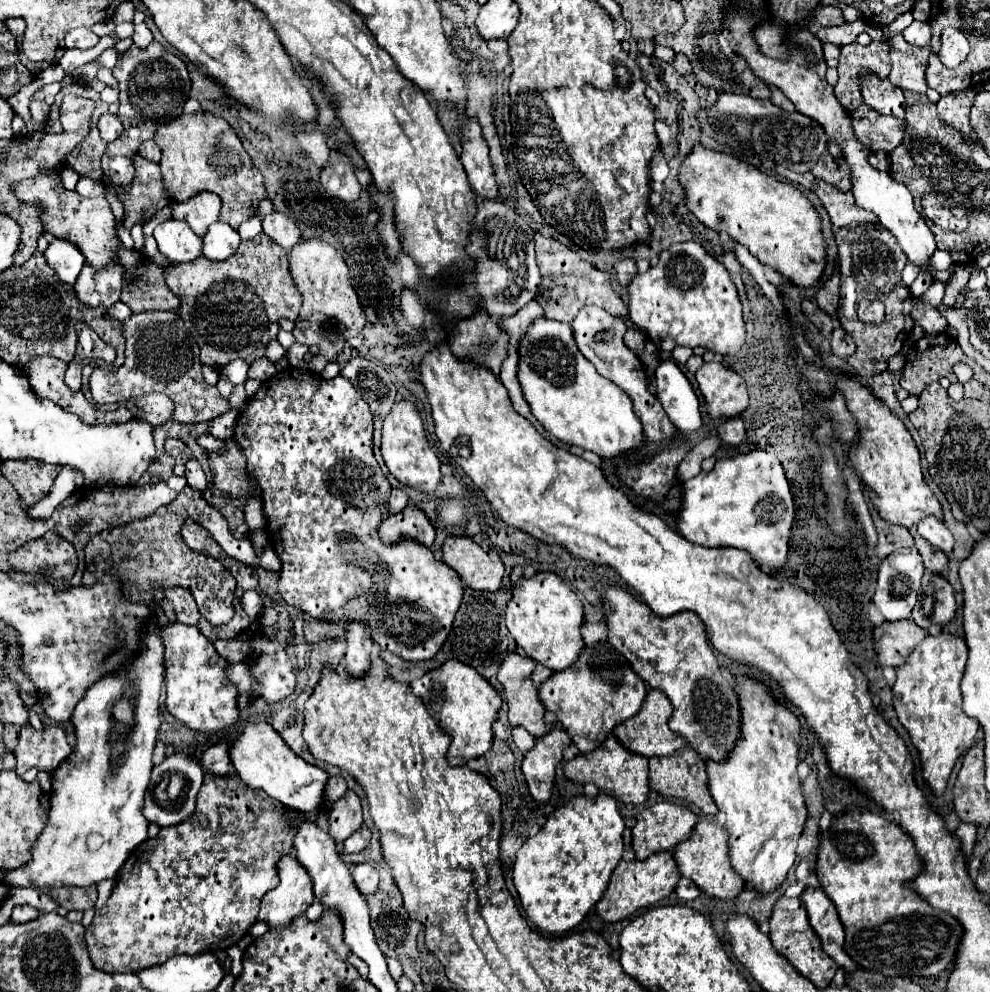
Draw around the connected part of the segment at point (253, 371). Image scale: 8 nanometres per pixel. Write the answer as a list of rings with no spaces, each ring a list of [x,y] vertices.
[[[257,358],[257,360],[251,364],[247,378],[255,378],[255,380],[261,380],[261,382],[263,382],[263,380],[269,380],[275,372],[277,372],[275,364],[271,364],[271,362],[265,360],[265,358]]]

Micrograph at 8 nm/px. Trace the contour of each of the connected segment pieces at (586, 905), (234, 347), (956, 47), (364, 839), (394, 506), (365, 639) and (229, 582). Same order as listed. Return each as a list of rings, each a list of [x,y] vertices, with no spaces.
[[[575,796],[559,806],[539,834],[519,848],[513,882],[525,914],[537,930],[565,934],[583,922],[587,912],[605,894],[609,878],[621,860],[623,830],[625,822],[613,796]]]
[[[269,236],[241,242],[239,250],[223,262],[199,256],[189,264],[177,264],[165,270],[171,292],[181,300],[179,314],[201,348],[201,362],[217,368],[235,358],[261,356],[269,340],[279,332],[279,320],[297,320],[301,310],[301,292],[289,274],[287,252]]]
[[[943,28],[941,30],[941,48],[938,57],[947,68],[959,66],[969,54],[969,42],[965,34],[957,28]]]
[[[363,824],[355,834],[351,834],[351,836],[343,842],[343,850],[345,850],[345,854],[361,852],[363,848],[369,846],[369,838],[371,838],[371,830],[369,830],[367,824]]]
[[[391,490],[389,496],[389,514],[397,514],[407,506],[407,494],[403,490]]]
[[[347,622],[345,626],[345,640],[347,640],[347,652],[345,652],[345,668],[349,674],[361,676],[369,670],[369,656],[373,648],[371,630],[367,624],[361,622]]]
[[[187,486],[171,504],[157,508],[153,516],[131,520],[125,526],[101,532],[97,538],[91,538],[85,546],[85,568],[89,570],[89,564],[93,564],[93,570],[85,572],[85,584],[91,584],[99,576],[105,574],[119,574],[125,582],[125,590],[131,590],[129,600],[143,604],[143,606],[155,606],[165,598],[165,590],[173,586],[189,588],[195,596],[199,612],[213,624],[221,626],[227,624],[233,618],[233,592],[235,592],[235,578],[233,574],[219,562],[209,556],[203,556],[199,552],[193,552],[181,538],[181,526],[183,522],[191,518],[199,522],[203,528],[207,528],[211,534],[215,534],[221,548],[235,558],[237,562],[245,566],[257,566],[259,558],[255,554],[255,548],[251,546],[249,538],[237,540],[229,532],[227,520],[219,510],[209,506],[201,492]]]

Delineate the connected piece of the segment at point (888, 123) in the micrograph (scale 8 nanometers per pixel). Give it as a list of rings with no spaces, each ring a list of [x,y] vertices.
[[[867,104],[859,106],[853,114],[853,128],[857,138],[869,146],[869,150],[895,150],[905,134],[905,122],[895,116],[883,116],[869,108]]]

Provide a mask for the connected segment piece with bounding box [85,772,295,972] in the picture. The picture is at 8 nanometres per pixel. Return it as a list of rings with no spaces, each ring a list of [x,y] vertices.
[[[205,772],[205,784],[201,786],[201,792],[197,794],[197,808],[195,808],[193,816],[189,816],[189,820],[183,820],[181,824],[175,824],[173,828],[161,828],[155,838],[149,838],[149,840],[145,840],[145,844],[139,844],[133,850],[133,854],[129,856],[129,860],[125,862],[125,866],[119,870],[119,874],[115,878],[115,888],[109,896],[107,904],[95,912],[95,918],[85,932],[85,942],[87,942],[93,966],[103,972],[139,972],[143,968],[163,964],[165,960],[169,960],[175,954],[191,954],[193,956],[193,954],[203,954],[203,952],[223,952],[223,950],[235,946],[237,940],[241,940],[249,932],[249,928],[257,922],[261,898],[279,884],[275,864],[279,862],[281,856],[289,854],[293,848],[295,830],[291,828],[291,822],[289,822],[289,818],[293,814],[295,814],[293,810],[289,814],[289,810],[285,810],[285,806],[281,806],[277,800],[273,800],[265,792],[243,788],[243,784],[235,772],[225,774],[225,776],[215,776],[211,772]]]

